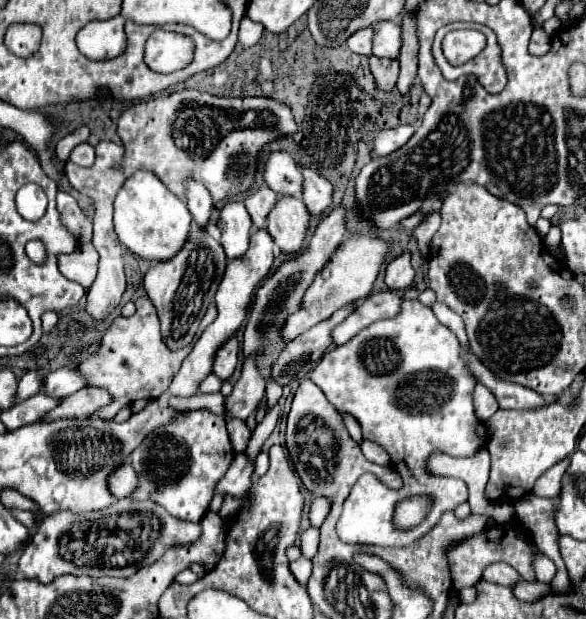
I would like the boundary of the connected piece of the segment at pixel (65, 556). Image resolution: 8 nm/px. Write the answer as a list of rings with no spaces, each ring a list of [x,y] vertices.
[[[119,499],[99,511],[59,511],[55,515],[47,515],[37,527],[31,545],[19,557],[19,571],[23,577],[39,583],[51,583],[61,575],[131,577],[139,569],[161,559],[167,549],[191,545],[199,537],[199,523],[177,519],[155,501]]]

